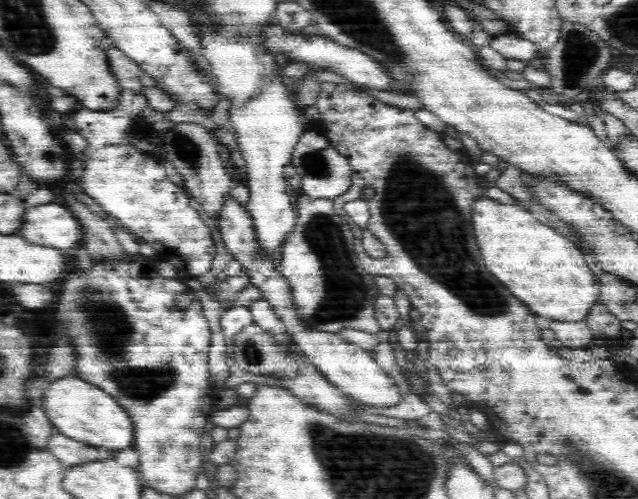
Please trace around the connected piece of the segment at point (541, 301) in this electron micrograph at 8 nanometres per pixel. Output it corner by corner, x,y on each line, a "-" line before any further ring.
488,197
471,204
473,233
480,249
483,264
486,268
518,298
528,312
544,316
550,320
568,320
582,322
589,316
593,306
599,303
601,282
596,274
586,266
588,257
583,249
568,236
540,224
530,211
520,205
497,203

